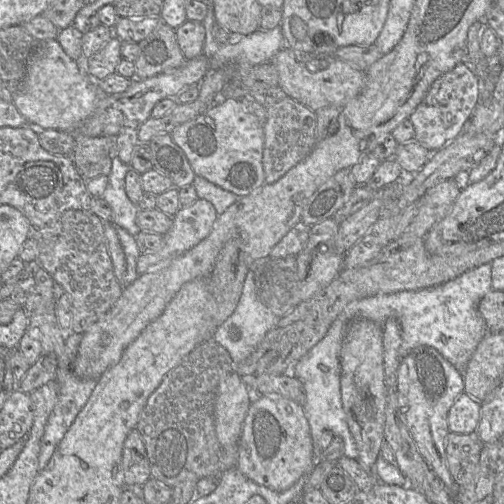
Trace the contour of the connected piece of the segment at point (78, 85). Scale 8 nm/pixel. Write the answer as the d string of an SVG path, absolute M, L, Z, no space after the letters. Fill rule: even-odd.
M54 40L39 41L27 60L26 75L12 103L31 126L39 131L55 129L73 133L96 108L100 96L97 82L82 75L78 64Z

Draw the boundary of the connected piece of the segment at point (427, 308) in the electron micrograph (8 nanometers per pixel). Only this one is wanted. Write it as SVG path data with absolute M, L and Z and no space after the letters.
M486 263L437 286L355 300L344 308L340 319L345 321L346 335L350 324L357 319L382 325L386 319L394 318L401 328L401 358L418 346L429 346L463 372L476 347L489 332L478 312L478 303L492 289L491 284L491 263Z

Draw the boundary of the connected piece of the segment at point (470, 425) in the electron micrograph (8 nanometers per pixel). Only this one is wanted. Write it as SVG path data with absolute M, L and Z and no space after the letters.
M462 392L448 413L448 428L452 433L470 434L477 431L481 403Z

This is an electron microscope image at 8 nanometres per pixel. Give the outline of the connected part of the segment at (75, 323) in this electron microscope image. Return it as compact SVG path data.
M67 210L63 212L59 217L57 217L55 220L53 220L51 223L48 223L46 226L42 228L36 228L36 227L30 226L30 229L29 229L28 238L34 239L38 245L39 253L37 257L37 262L45 271L47 271L50 274L53 280L63 288L65 293L70 296L72 322L71 322L71 327L69 332L72 332L72 333L76 333L76 334L85 333L95 322L101 319L110 310L113 304L121 296L121 293L123 290L121 283L118 282L118 280L116 279L114 275L113 264L109 255L107 241L104 235L104 226L105 226L105 223L91 211Z

